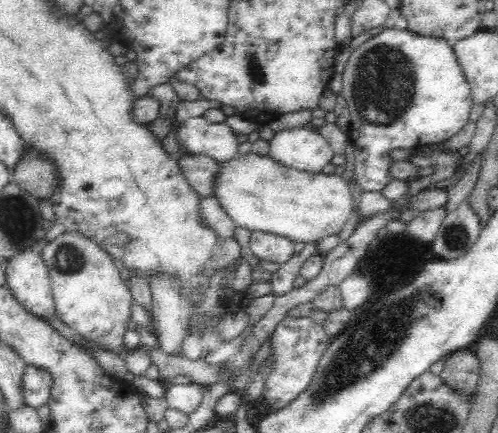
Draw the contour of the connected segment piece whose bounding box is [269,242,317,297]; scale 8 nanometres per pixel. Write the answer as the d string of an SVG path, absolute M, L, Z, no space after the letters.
M317 242L304 243L304 248L298 253L292 255L290 260L286 260L284 264L280 264L276 273L272 274L271 294L274 296L284 296L286 292L290 292L294 286L294 280L299 275L302 263L312 255L316 255Z

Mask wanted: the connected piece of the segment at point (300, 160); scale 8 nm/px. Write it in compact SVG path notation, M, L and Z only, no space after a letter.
M306 126L279 130L269 140L270 157L280 165L304 172L322 173L334 154L326 138Z

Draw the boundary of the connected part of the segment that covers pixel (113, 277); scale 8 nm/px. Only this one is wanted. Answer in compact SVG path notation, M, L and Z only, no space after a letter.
M65 231L40 247L49 270L57 318L86 341L123 354L123 338L131 321L133 300L131 290L120 277L118 264L100 245L76 231Z

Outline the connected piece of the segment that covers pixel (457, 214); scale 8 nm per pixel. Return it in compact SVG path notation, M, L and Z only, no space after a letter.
M466 198L444 217L440 230L431 241L432 250L442 259L458 258L476 242L481 227L478 213Z

